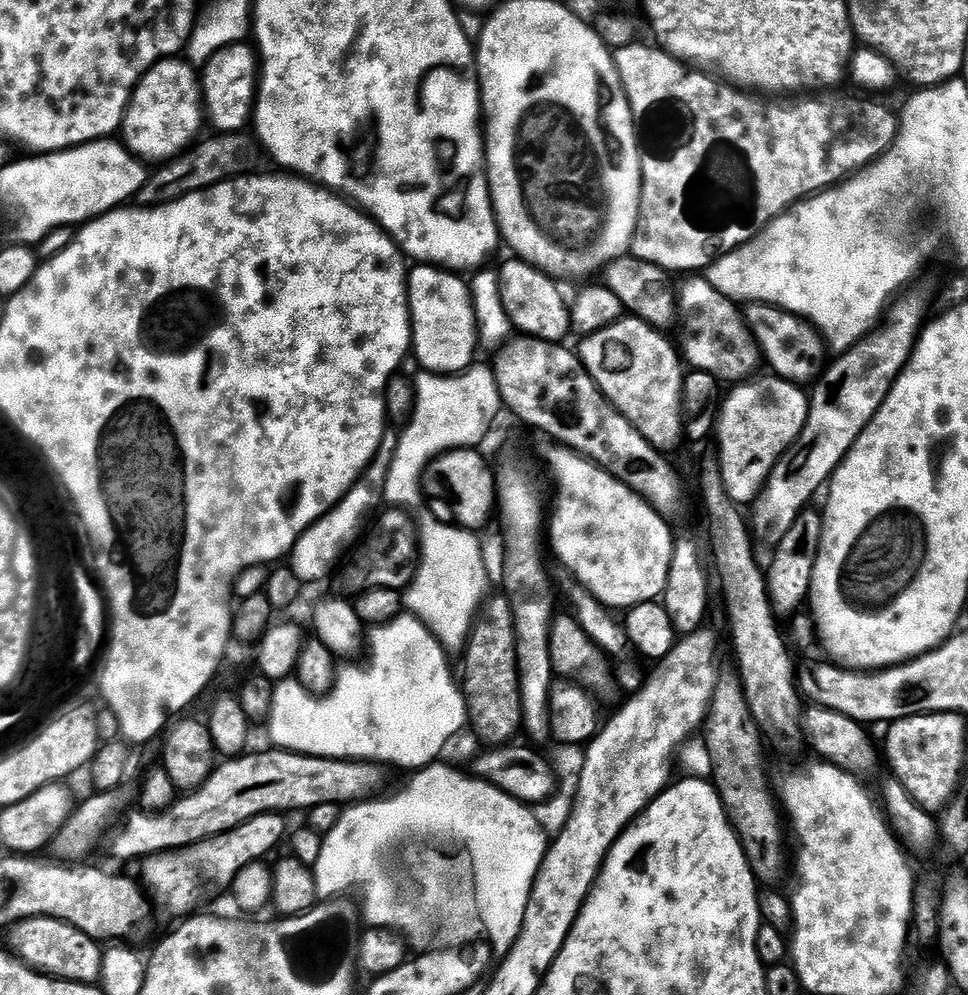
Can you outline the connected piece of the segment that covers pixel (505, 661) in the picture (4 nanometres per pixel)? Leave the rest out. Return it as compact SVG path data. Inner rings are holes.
M493 595L483 605L462 656L462 691L466 697L466 712L468 708L477 734L488 746L507 745L515 737L512 735L521 731L524 718L524 707L520 701L520 670L516 666L516 620L507 595L499 595Z

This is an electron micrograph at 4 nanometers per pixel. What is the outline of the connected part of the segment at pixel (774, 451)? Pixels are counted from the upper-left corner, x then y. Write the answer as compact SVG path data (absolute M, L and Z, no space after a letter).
M768 374L765 380L749 379L741 382L731 389L732 392L719 405L720 421L717 419L714 424L714 440L720 443L720 456L718 463L720 473L724 479L724 488L730 494L730 498L737 506L751 505L762 489L767 485L773 475L776 463L780 455L795 442L800 436L800 431L805 428L810 420L810 396L799 384L791 384L789 380L782 380L775 374Z

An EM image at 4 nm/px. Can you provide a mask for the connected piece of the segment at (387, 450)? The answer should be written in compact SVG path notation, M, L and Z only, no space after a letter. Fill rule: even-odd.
M392 430L385 431L380 449L376 451L376 458L366 473L366 480L369 480L373 485L364 484L365 482L356 483L321 520L308 527L296 539L296 545L290 553L290 566L294 570L294 574L305 585L312 584L315 580L324 580L328 575L329 579L333 575L334 569L341 563L345 553L357 543L358 537L365 527L364 519L367 518L368 511L376 504L376 488L385 487L397 443L397 433ZM360 527L362 527L361 532Z

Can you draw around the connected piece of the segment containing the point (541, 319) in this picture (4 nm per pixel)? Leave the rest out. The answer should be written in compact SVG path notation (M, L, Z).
M519 258L511 259L498 268L498 275L502 306L506 306L506 314L513 329L517 333L532 336L536 340L545 340L551 344L567 341L568 332L573 331L572 313L569 301L567 299L564 301L564 296L560 293L561 285L532 264L527 264Z

